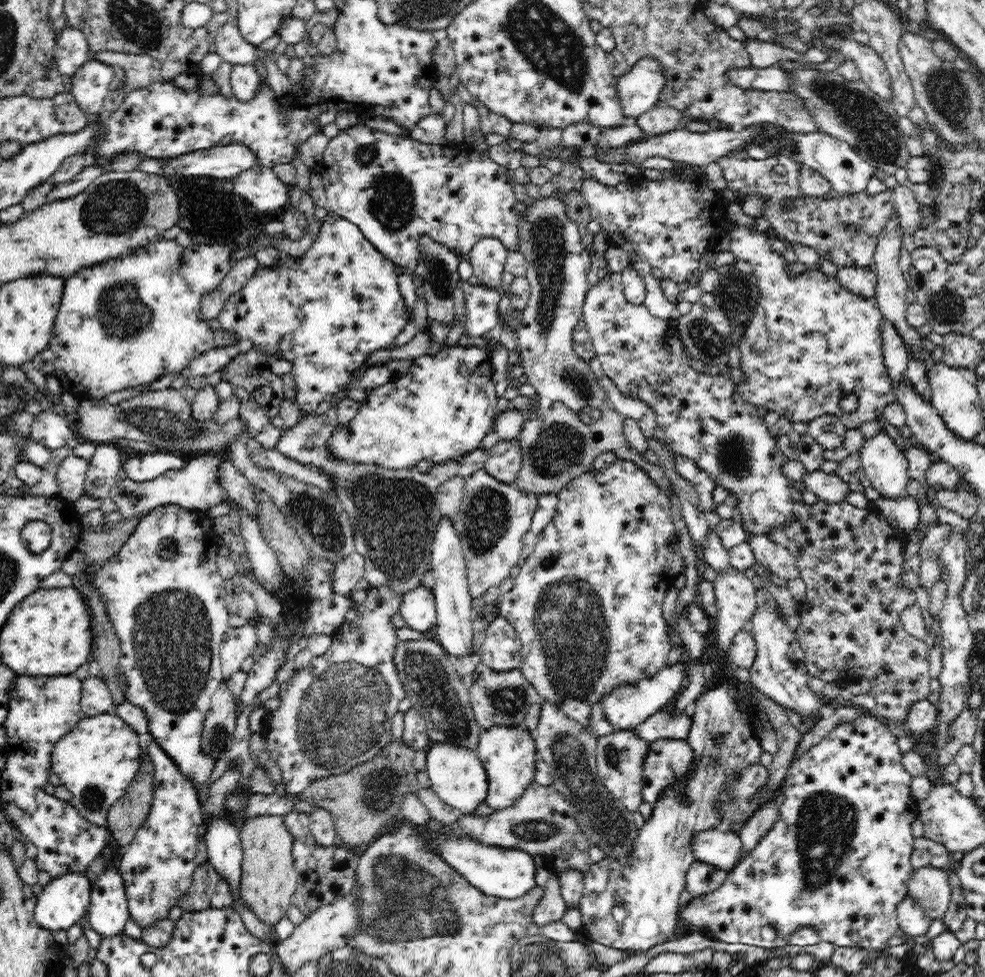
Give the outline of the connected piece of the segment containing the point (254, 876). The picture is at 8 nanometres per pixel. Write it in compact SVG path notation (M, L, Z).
M254 816L241 822L239 837L241 856L239 900L243 902L261 922L275 924L284 918L293 905L292 896L297 890L297 871L291 853L292 835L280 816Z

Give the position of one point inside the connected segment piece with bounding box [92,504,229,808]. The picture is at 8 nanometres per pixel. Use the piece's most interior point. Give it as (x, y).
(165, 597)

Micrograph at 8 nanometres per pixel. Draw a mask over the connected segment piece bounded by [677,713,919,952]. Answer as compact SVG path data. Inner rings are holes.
M872 713L858 716L854 722L845 722L835 726L819 744L812 746L788 769L782 785L785 798L781 802L776 825L732 871L727 872L726 881L720 888L702 896L691 897L688 903L680 905L677 908L677 919L684 926L701 928L702 936L728 944L750 944L750 946L760 946L765 949L785 947L789 944L789 936L792 932L797 928L809 926L818 931L822 941L835 944L837 947L893 951L888 945L888 940L896 936L896 930L899 928L897 906L908 895L908 882L915 872L909 861L915 839L912 837L910 826L919 817L919 803L910 796L912 776L901 764L902 754L899 751L897 739L895 733L875 719Z

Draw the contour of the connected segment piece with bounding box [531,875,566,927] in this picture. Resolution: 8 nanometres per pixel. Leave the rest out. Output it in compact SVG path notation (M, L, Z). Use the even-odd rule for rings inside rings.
M551 875L543 890L542 898L540 898L538 904L534 907L531 916L531 922L540 927L560 921L562 915L566 912L558 879L554 879L554 876Z

